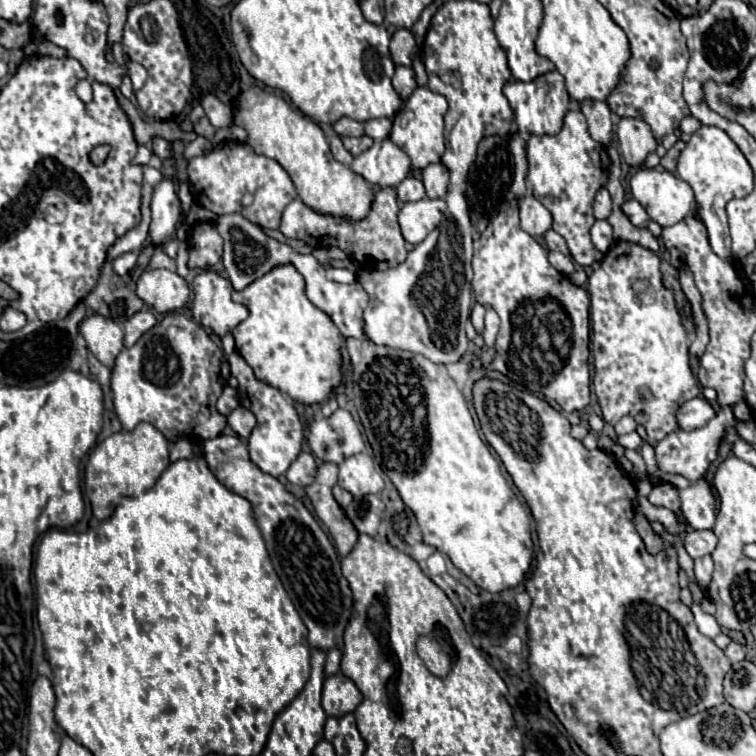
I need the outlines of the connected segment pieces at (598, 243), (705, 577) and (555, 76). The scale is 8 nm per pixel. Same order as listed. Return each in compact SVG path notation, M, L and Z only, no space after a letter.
M595 221L593 229L591 229L591 239L595 243L595 247L601 251L601 253L607 253L607 249L611 249L611 245L615 243L613 241L613 229L607 221Z
M711 555L695 559L695 577L697 577L697 583L699 583L699 587L701 587L703 591L707 591L709 581L711 581L711 575L713 575L713 561L711 561Z
M559 71L545 73L529 83L509 81L503 89L509 105L513 109L513 123L521 135L555 135L563 127L563 117L570 110L579 110L580 104L570 99L565 88L565 79Z

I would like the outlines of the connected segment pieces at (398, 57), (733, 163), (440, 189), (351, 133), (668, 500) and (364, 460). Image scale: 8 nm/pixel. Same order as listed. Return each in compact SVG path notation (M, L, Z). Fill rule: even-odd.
M399 29L395 31L395 35L391 37L391 45L389 45L389 51L391 51L391 59L395 65L411 65L411 59L415 55L415 39L411 35L409 29Z
M703 125L697 133L693 133L691 141L681 151L679 163L677 163L677 173L695 191L699 217L707 227L709 245L713 249L713 253L723 257L725 261L733 261L725 205L727 205L727 201L731 201L735 197L747 197L753 191L753 171L751 171L751 165L747 163L745 155L739 151L739 147L731 141L731 137L723 129Z
M435 163L423 169L423 185L429 199L439 199L447 193L449 185L449 173L443 163Z
M349 117L339 119L339 121L333 125L333 129L335 129L339 135L347 135L347 137L363 137L363 135L365 135L365 133L363 133L363 123L353 121L353 119L349 119Z
M657 483L647 499L649 499L649 503L653 503L657 507L667 507L675 513L679 513L679 509L681 509L679 491L673 483Z
M357 453L339 465L339 481L353 497L365 497L383 489L381 467L367 453Z

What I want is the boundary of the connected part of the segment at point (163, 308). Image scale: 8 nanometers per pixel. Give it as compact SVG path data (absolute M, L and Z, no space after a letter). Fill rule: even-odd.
M153 269L139 277L137 295L155 311L171 313L189 301L191 289L177 273L167 269Z

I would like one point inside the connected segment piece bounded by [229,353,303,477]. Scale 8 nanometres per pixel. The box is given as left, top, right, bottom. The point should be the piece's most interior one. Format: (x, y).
(276, 440)

